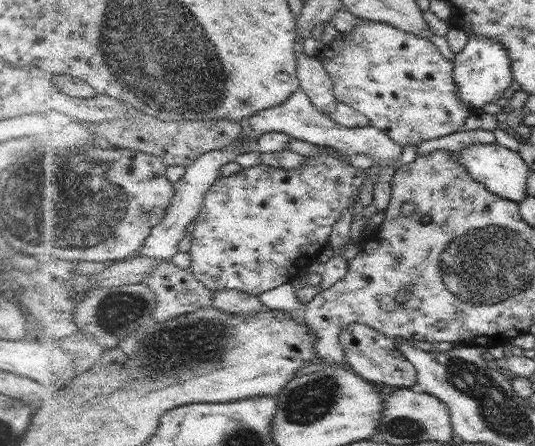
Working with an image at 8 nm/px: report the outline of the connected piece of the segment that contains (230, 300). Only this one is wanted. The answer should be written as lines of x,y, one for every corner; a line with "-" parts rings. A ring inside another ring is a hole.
225,289
215,292
213,307
241,316
267,312
261,296
249,294
239,289

